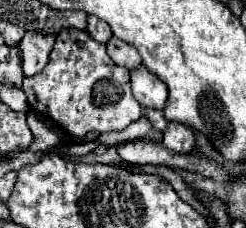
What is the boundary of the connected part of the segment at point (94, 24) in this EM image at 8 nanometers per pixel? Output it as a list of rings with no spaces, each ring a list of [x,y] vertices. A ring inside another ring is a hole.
[[[88,16],[88,34],[90,34],[94,40],[102,42],[102,44],[106,44],[106,40],[112,36],[110,26],[108,26],[106,22],[102,22],[100,18],[96,18],[96,16]]]

